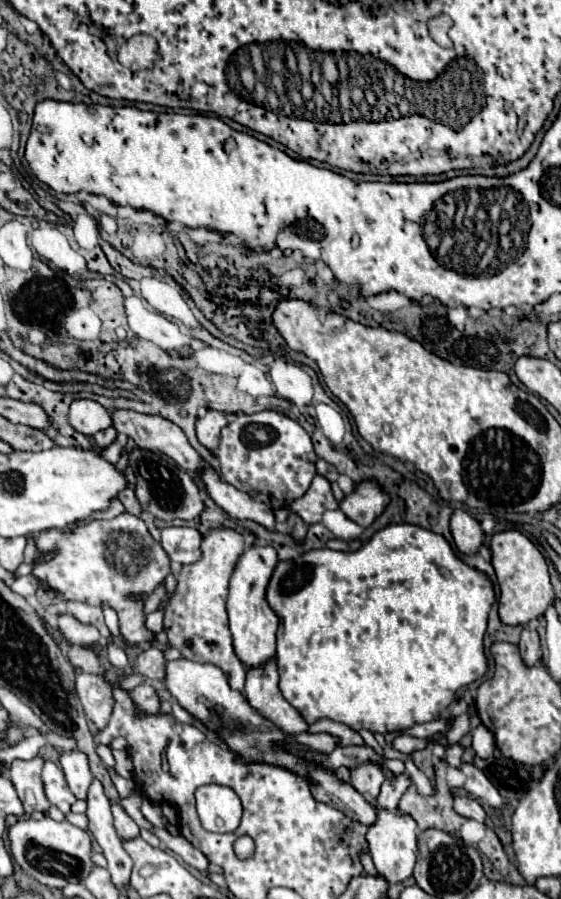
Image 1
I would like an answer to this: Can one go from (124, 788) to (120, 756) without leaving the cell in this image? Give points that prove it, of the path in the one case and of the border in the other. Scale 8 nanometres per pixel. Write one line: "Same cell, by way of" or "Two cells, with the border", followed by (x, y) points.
Two cells, with the border (114, 768), (115, 772), (117, 772), (117, 774), (119, 774), (122, 778), (133, 779)

